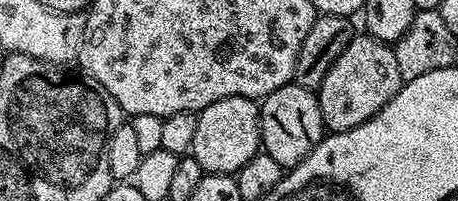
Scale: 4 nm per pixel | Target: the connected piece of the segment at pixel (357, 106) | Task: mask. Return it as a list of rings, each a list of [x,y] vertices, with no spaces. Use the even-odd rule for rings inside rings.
[[[367,32],[354,33],[347,48],[339,52],[339,60],[335,60],[327,76],[323,76],[321,87],[315,91],[326,131],[338,134],[359,128],[359,124],[381,111],[401,91],[402,85],[394,47],[372,38]]]

